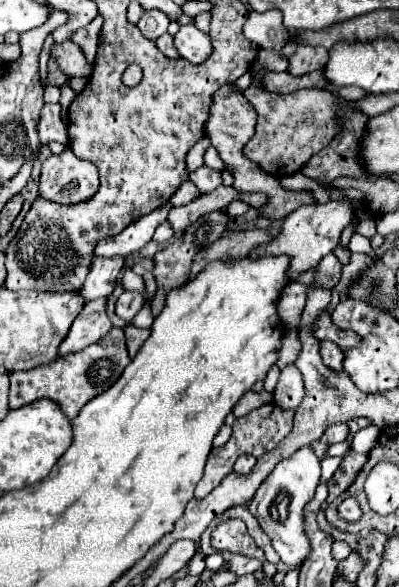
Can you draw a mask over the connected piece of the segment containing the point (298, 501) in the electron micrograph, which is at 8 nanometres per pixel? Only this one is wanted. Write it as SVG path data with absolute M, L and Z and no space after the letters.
M304 446L296 450L292 456L284 458L260 484L256 490L250 512L258 518L262 530L272 538L272 546L278 552L280 560L290 566L298 568L306 554L310 554L310 542L302 530L302 508L314 496L314 490L320 480L320 460L316 458L314 450L310 446Z

